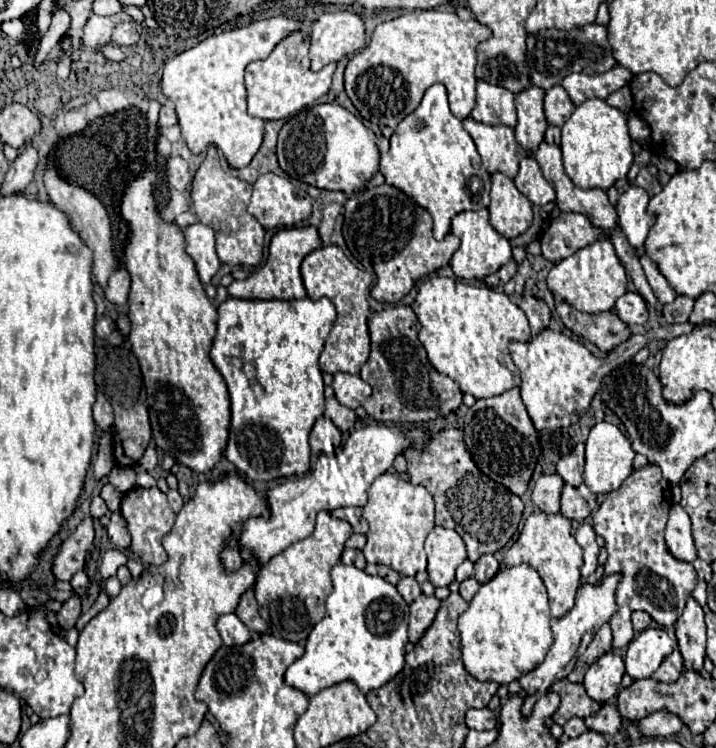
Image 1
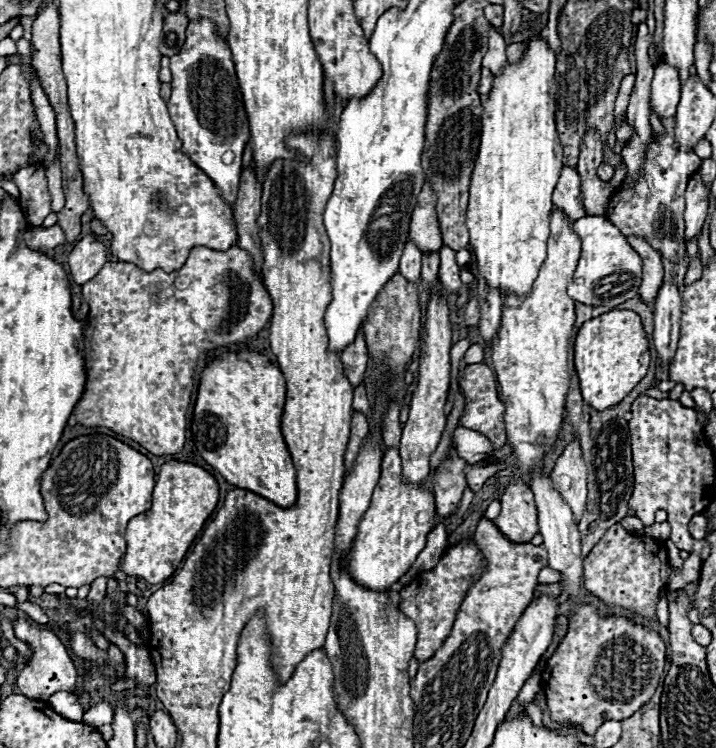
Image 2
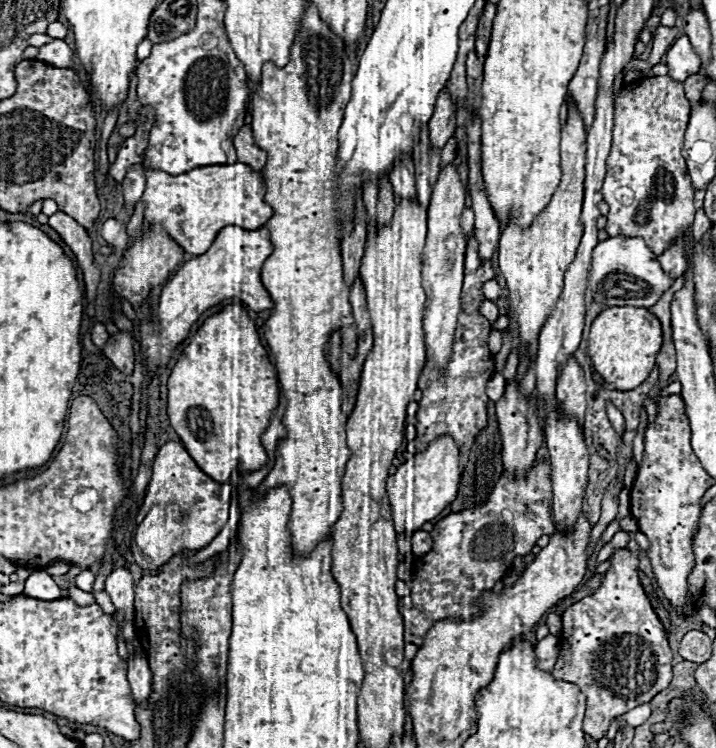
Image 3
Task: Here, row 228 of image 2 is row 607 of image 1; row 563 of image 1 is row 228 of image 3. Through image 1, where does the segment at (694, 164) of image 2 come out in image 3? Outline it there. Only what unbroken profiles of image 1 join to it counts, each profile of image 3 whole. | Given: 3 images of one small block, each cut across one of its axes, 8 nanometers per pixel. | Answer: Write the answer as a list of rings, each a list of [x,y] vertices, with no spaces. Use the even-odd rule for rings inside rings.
[[[670,76],[640,78],[624,86],[616,100],[614,142],[604,178],[604,200],[610,206],[608,236],[640,236],[662,254],[694,220],[694,188],[682,156],[690,102],[680,82]]]

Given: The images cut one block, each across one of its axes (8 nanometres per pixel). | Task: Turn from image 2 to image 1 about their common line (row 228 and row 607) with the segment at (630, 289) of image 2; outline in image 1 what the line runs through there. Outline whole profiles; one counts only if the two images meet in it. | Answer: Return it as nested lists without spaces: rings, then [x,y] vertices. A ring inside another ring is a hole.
[[[608,574],[604,576],[598,584],[584,584],[578,588],[578,594],[576,594],[576,604],[574,608],[562,616],[562,618],[556,618],[552,622],[552,632],[554,632],[554,644],[546,656],[546,660],[534,668],[532,672],[528,672],[526,676],[520,678],[520,686],[524,688],[526,694],[538,694],[538,692],[546,692],[554,682],[566,678],[572,670],[574,670],[574,664],[578,660],[578,656],[588,648],[590,640],[594,638],[594,634],[606,624],[610,622],[612,614],[616,614],[618,606],[616,606],[616,586],[620,582],[620,574]]]

